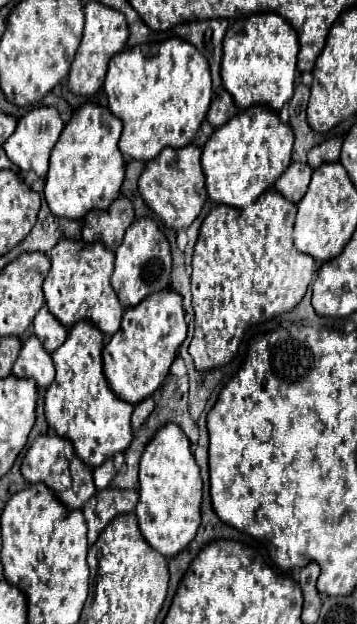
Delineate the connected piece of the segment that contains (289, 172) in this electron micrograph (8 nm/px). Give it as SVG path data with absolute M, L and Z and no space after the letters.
M293 162L275 182L275 188L291 202L299 202L303 198L303 194L307 192L309 180L311 180L311 166L309 164L301 164L301 162Z

